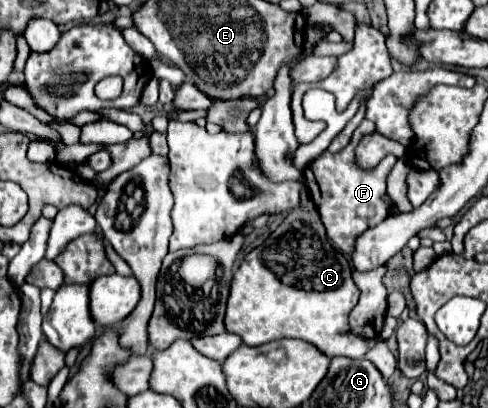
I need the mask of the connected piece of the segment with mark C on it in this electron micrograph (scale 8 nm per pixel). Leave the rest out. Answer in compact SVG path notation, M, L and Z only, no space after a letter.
M300 176L298 184L302 186L300 204L288 212L284 222L272 234L272 244L262 244L254 248L250 254L246 254L246 258L240 262L238 270L234 272L230 296L226 304L226 316L224 316L226 330L232 334L238 334L246 346L260 346L260 344L266 344L270 340L280 340L280 338L300 338L300 340L312 342L318 350L322 350L330 358L334 356L364 358L364 354L376 342L383 339L378 336L374 338L374 342L366 342L366 338L354 338L354 334L350 332L348 314L356 306L360 290L356 288L350 276L352 274L350 262L326 238L326 228L322 226L320 214L310 198L306 178Z

